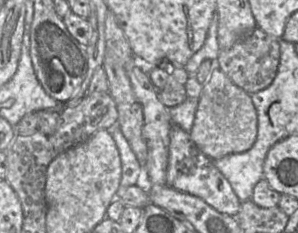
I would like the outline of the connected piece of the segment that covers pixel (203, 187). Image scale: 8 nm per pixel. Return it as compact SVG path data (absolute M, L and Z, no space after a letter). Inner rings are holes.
M173 123L170 130L166 181L168 186L200 197L221 213L237 217L240 211L242 202L233 191L230 182L215 166L214 161L197 148L190 133Z

